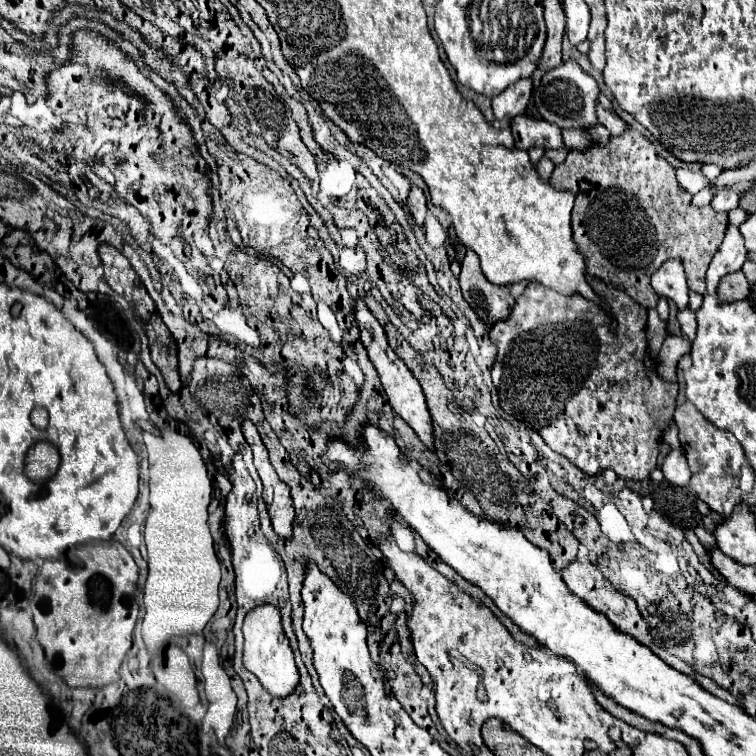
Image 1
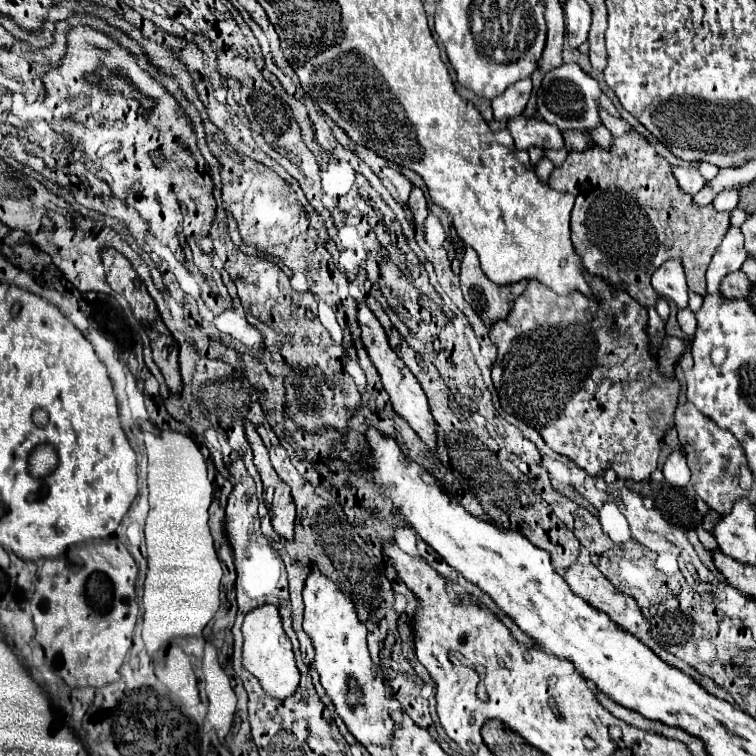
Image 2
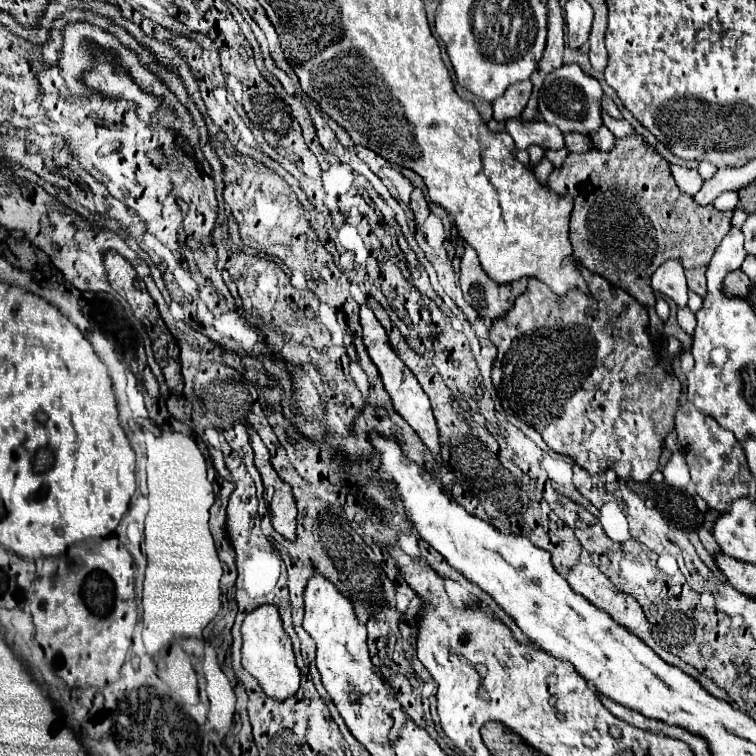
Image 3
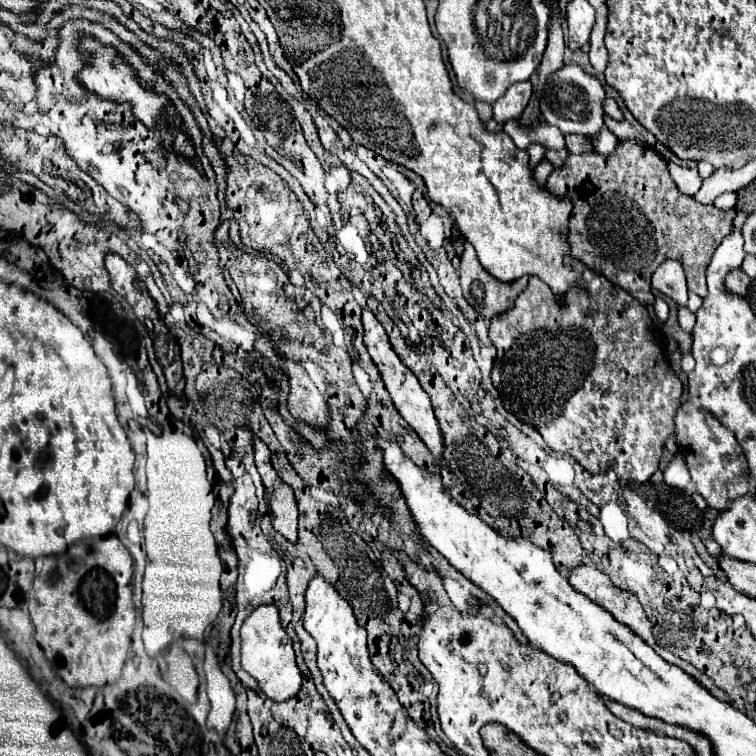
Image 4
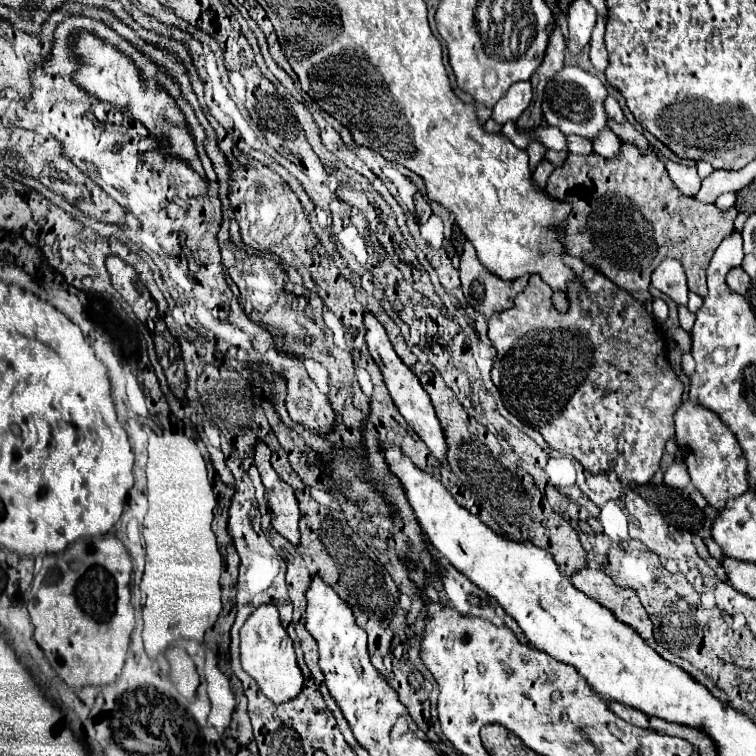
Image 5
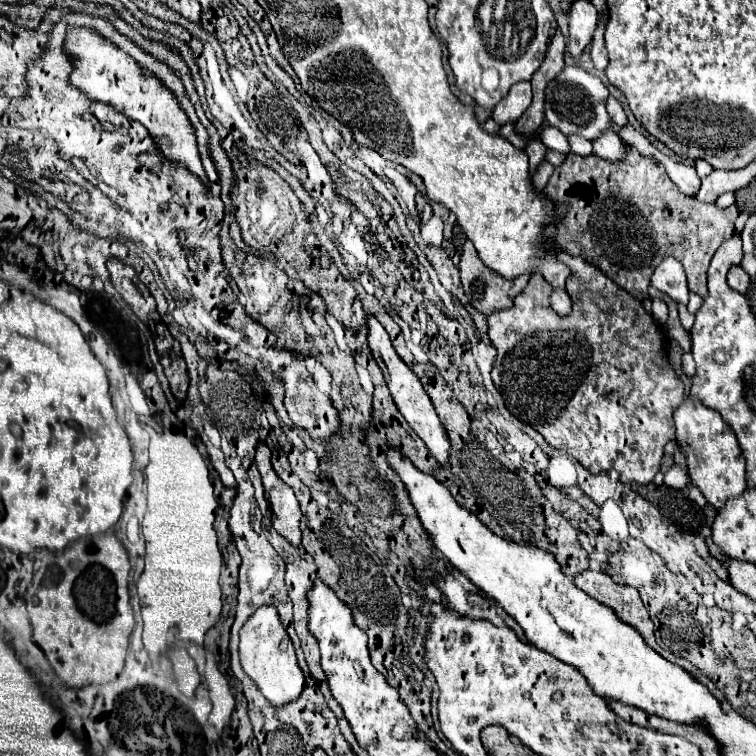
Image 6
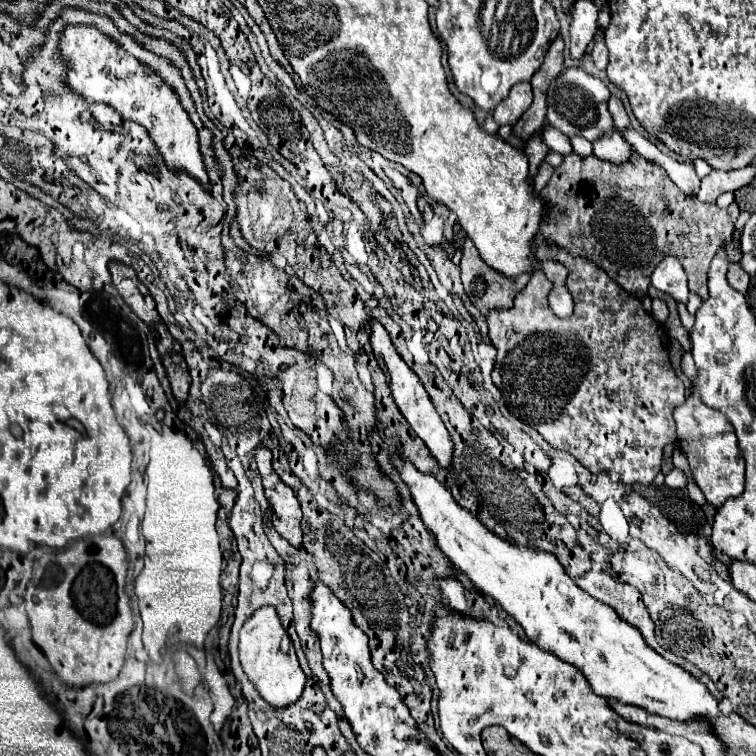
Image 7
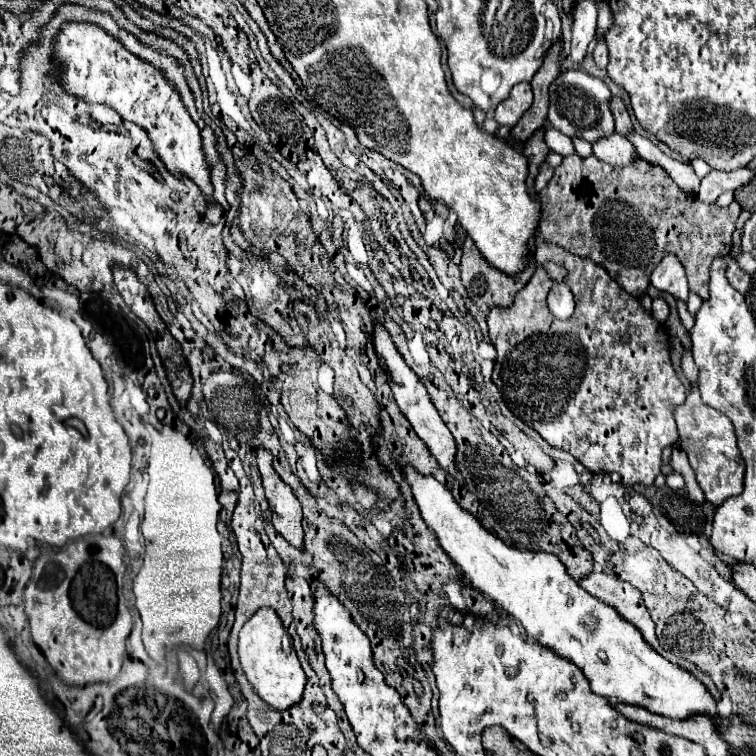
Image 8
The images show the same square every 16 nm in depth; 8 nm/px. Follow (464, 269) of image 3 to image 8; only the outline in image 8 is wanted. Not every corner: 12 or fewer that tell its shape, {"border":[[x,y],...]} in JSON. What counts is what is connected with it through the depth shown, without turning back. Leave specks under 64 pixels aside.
{"border":[[470,236],[462,252],[462,282],[482,312],[512,306],[534,274],[516,276],[480,256]]}

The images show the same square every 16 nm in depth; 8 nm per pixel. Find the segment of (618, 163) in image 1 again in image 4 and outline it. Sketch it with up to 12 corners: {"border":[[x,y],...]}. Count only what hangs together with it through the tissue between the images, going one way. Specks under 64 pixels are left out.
{"border":[[656,152],[568,154],[570,254],[654,302],[656,258],[706,268],[736,208],[682,194]]}

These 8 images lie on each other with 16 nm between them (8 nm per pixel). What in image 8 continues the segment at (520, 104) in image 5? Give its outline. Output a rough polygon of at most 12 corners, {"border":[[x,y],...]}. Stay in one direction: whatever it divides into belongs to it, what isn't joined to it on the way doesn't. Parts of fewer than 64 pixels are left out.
{"border":[[528,82],[516,84],[496,108],[496,122],[514,126],[532,104]]}

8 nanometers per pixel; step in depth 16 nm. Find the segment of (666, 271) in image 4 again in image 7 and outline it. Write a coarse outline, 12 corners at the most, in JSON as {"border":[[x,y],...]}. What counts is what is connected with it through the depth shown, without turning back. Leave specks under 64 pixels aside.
{"border":[[676,256],[652,272],[652,286],[688,302],[686,274]]}

